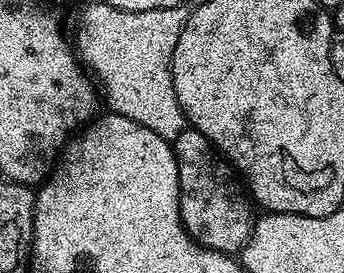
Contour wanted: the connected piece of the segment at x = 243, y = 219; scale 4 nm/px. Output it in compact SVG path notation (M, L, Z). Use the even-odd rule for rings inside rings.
M185 128L173 142L177 171L179 172L179 210L183 216L183 226L187 233L199 245L206 249L215 249L218 253L238 254L249 239L253 224L253 201L238 173L231 168L226 157L211 144L201 131Z

